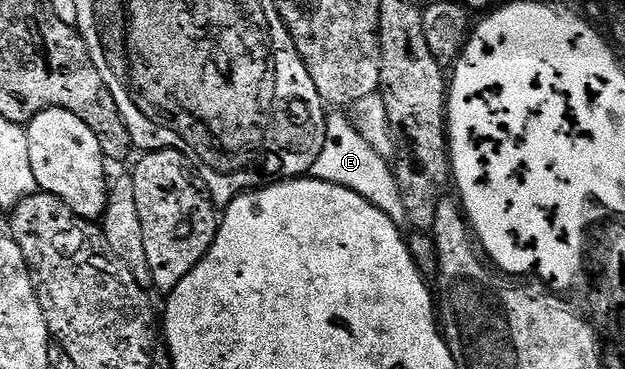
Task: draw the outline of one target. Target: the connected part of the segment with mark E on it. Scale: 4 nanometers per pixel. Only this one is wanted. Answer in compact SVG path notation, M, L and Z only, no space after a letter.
M337 109L325 120L325 140L323 153L315 157L312 178L334 183L340 187L359 193L375 209L387 213L391 221L398 225L408 224L407 209L403 205L403 193L399 193L399 185L394 168L386 156L380 155L371 144L359 133L356 123L344 110Z

